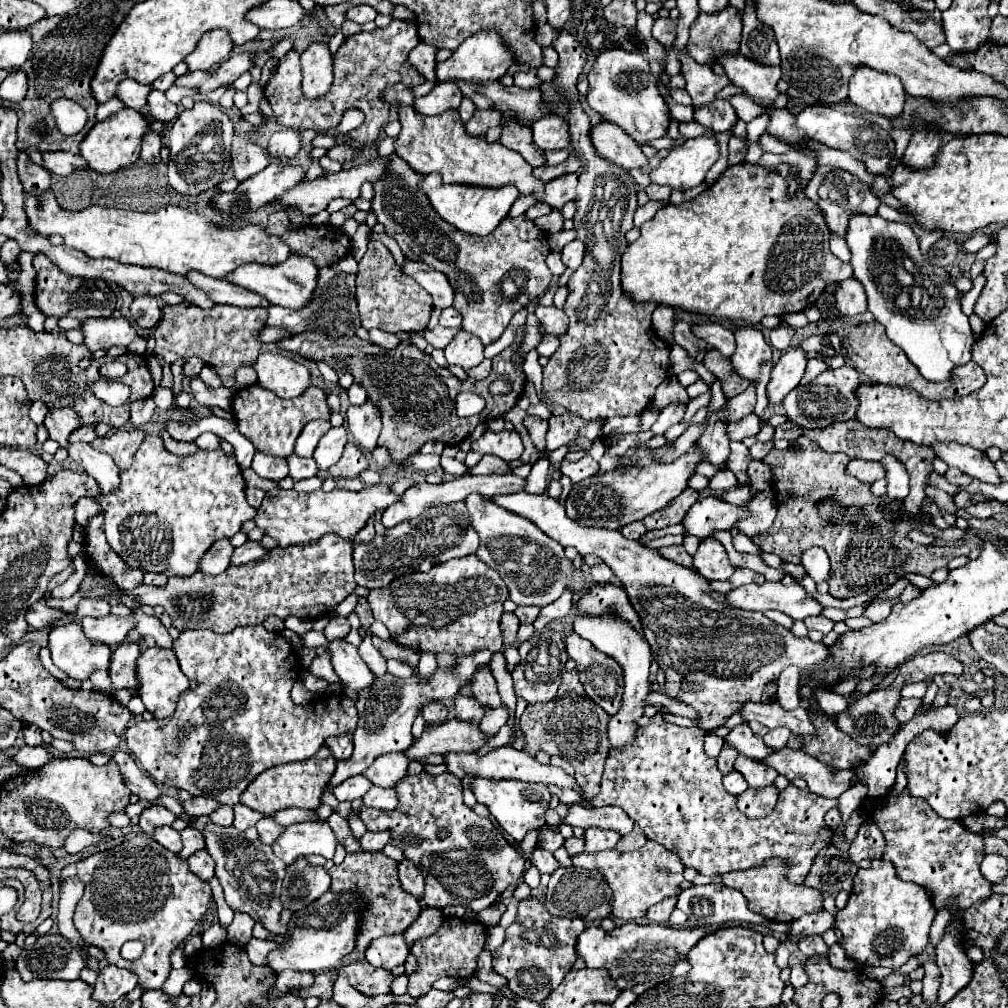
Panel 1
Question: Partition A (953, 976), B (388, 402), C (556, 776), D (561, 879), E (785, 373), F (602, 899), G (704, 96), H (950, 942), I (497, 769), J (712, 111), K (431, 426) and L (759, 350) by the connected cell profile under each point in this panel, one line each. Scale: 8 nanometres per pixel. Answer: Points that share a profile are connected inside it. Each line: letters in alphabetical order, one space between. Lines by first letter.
A H
B K
C I
D F
E
G
J
L

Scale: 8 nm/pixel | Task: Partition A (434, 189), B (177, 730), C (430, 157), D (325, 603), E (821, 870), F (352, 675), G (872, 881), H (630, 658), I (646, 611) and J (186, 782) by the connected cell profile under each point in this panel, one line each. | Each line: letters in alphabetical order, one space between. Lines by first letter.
A
B J
C
D
E
F
G
H
I

